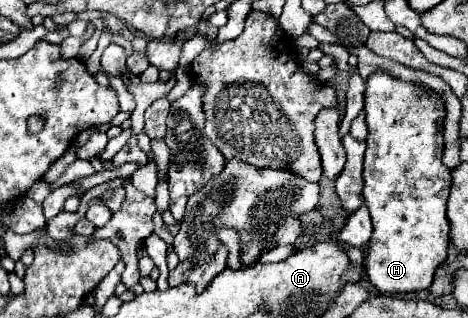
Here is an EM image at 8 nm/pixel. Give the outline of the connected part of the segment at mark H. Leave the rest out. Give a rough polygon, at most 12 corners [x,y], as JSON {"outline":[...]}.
{"outline":[[373,72],[365,256],[381,294],[447,258],[445,100]]}

